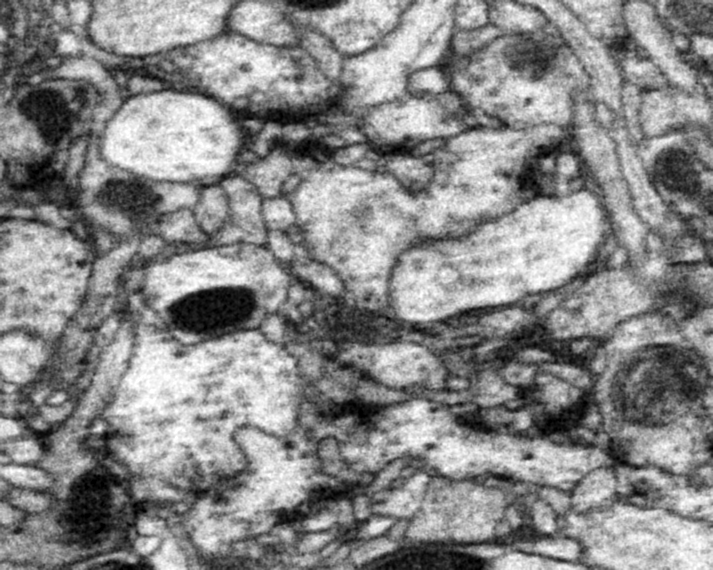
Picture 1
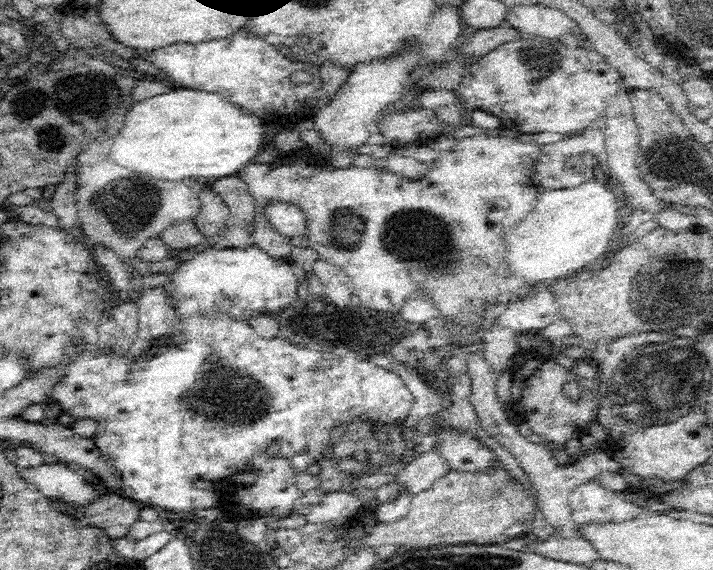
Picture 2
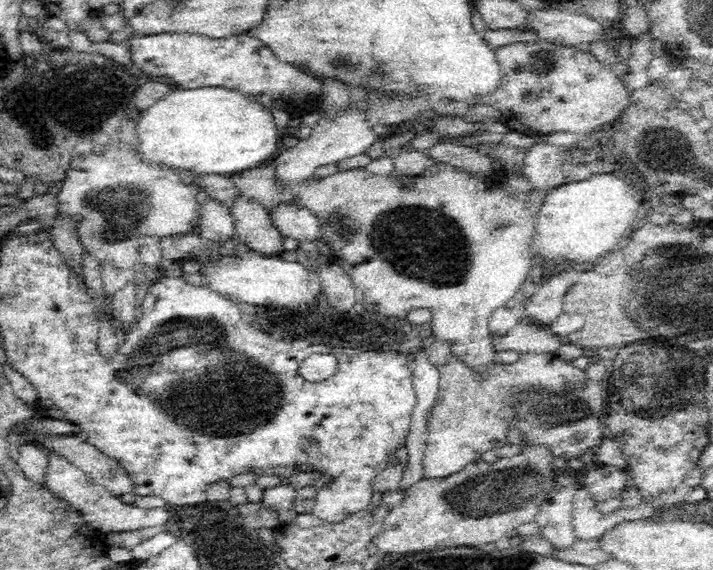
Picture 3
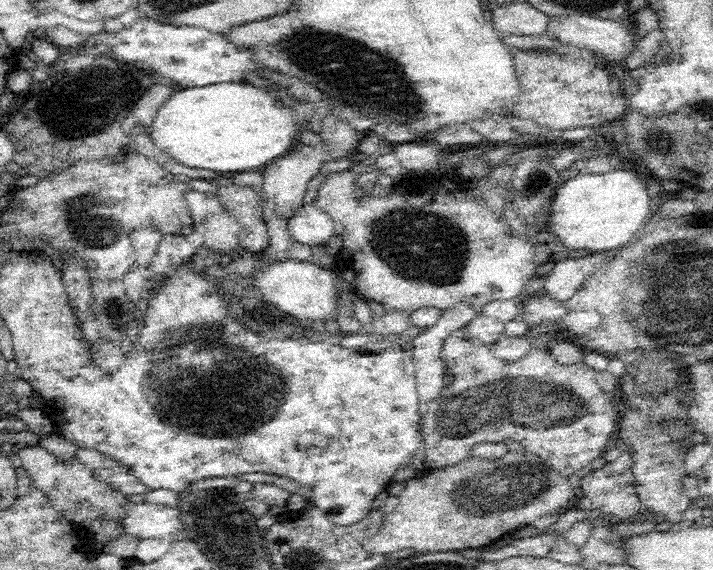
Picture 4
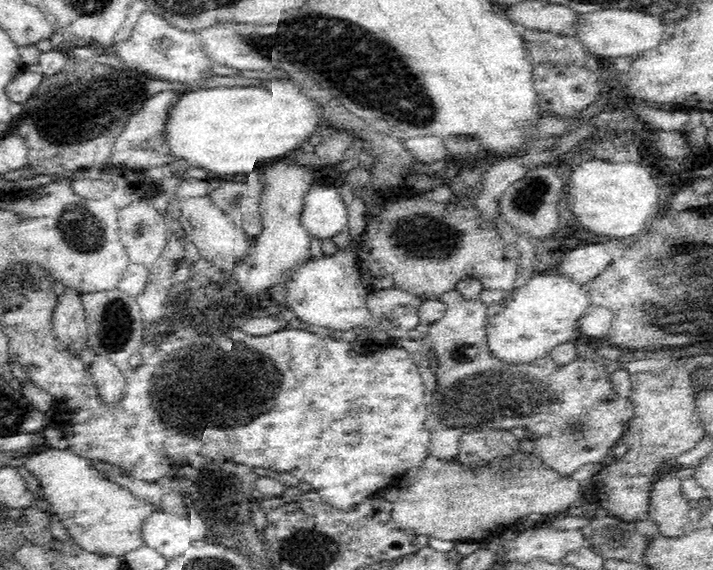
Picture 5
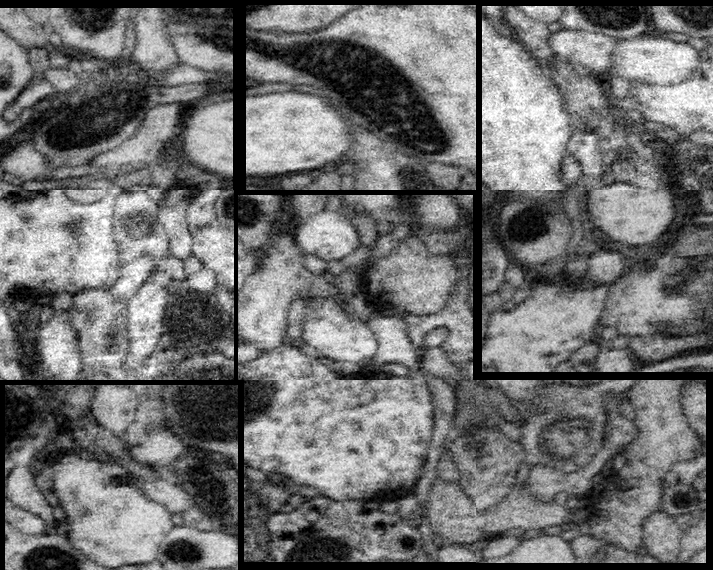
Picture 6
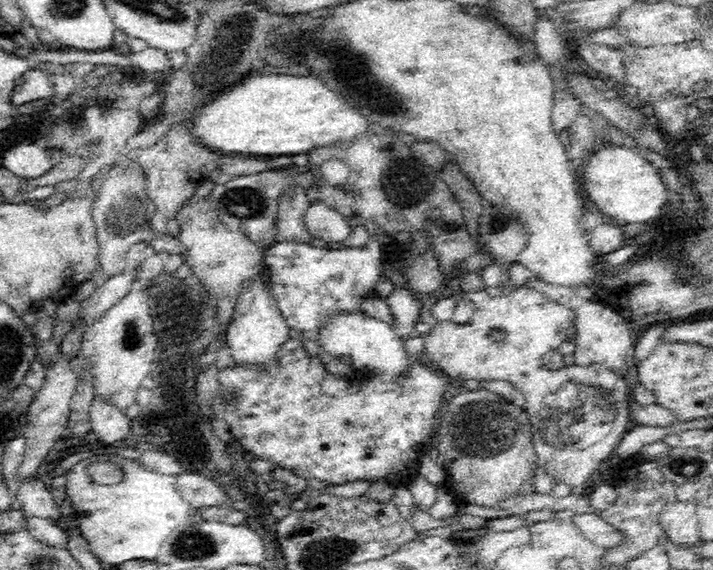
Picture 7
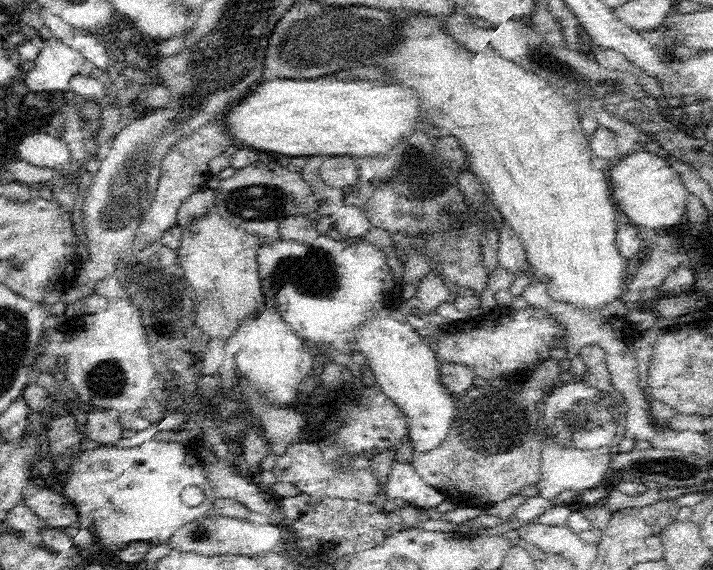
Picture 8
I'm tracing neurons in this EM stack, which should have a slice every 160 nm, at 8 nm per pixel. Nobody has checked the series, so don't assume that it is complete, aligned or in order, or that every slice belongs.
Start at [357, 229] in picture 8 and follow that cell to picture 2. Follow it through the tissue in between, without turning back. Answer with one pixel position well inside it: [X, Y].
[290, 222]

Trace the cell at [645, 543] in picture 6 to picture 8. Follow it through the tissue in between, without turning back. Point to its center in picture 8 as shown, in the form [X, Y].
[684, 551]

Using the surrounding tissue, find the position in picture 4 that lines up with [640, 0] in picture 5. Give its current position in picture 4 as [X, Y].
[639, 6]

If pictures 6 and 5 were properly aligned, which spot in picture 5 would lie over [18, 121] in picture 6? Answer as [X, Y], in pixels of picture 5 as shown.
[18, 111]

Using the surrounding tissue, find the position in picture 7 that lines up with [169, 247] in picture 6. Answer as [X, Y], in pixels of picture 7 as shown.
[163, 245]

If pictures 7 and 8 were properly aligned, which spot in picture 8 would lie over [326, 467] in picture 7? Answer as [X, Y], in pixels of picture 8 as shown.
[327, 459]

